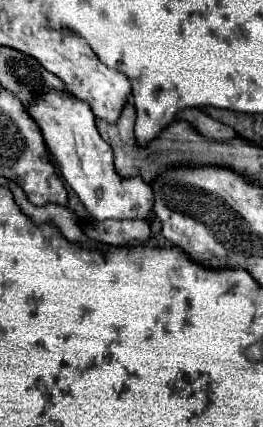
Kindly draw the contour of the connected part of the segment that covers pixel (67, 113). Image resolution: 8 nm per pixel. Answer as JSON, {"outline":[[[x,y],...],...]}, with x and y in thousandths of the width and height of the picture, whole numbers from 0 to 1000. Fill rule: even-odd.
{"outline":[[[171,215],[110,248],[110,272],[163,309],[209,379],[255,431],[293,450],[361,515],[551,515],[582,487],[582,445],[544,417],[460,417],[430,389],[430,351],[361,300],[361,272],[331,239],[240,215]]]}

